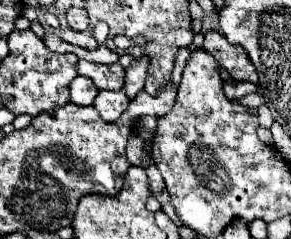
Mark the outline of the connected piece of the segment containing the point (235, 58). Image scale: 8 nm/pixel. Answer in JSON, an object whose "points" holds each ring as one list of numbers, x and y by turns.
{"points":[[206,32,204,50,210,52,216,62,238,82,258,84,258,74,252,60,246,56,246,50,240,44,230,44,220,32]]}

